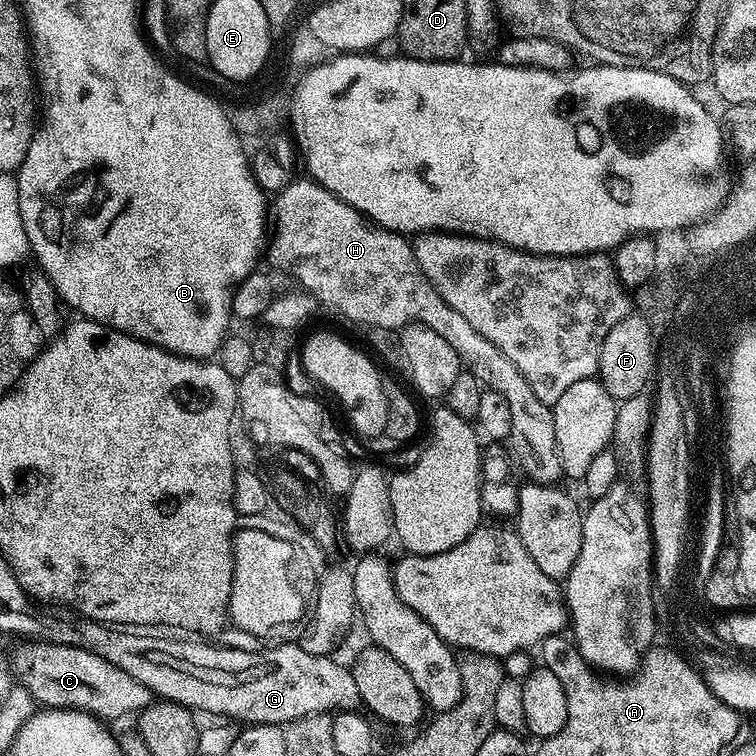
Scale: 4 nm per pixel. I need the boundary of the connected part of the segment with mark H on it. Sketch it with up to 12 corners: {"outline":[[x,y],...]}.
{"outline":[[311,178],[274,196],[270,252],[365,329],[424,324],[510,402],[533,484],[564,471],[552,405],[422,274],[401,233]]}

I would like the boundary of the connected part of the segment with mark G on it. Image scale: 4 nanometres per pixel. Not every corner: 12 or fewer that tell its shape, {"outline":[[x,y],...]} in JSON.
{"outline":[[79,614],[90,650],[153,697],[283,726],[360,704],[347,667],[296,642],[247,652]]}

